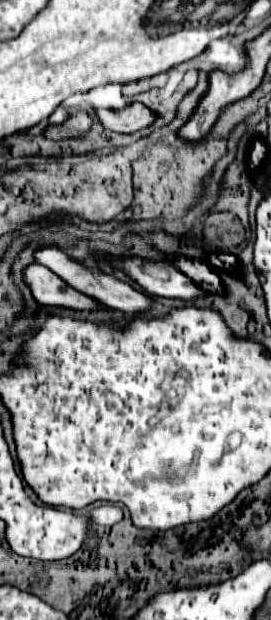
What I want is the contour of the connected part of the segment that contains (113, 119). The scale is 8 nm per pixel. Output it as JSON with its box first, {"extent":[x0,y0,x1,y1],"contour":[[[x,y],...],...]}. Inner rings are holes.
{"extent":[95,102,155,134],"contour":[[[139,102],[127,104],[125,108],[119,108],[119,110],[97,108],[95,116],[97,116],[97,120],[101,122],[103,128],[113,130],[113,132],[125,132],[125,134],[147,128],[155,120],[155,114],[147,106],[143,106]]]}

